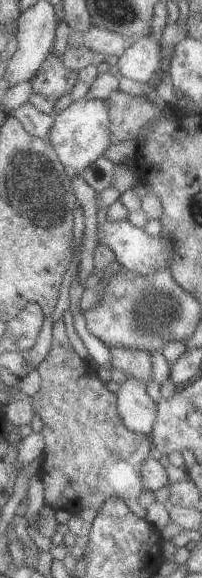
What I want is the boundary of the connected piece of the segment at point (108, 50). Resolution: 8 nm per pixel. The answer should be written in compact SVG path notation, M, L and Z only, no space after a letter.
M90 26L85 32L77 32L69 29L67 46L84 46L104 56L120 57L125 49L128 49L137 38L124 37L104 28Z

